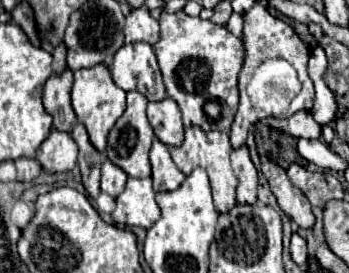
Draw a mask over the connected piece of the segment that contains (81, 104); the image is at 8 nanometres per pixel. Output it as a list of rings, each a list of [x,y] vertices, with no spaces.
[[[99,63],[89,69],[77,69],[75,71],[75,83],[71,89],[71,103],[77,115],[77,121],[81,121],[89,133],[89,139],[99,151],[105,151],[107,133],[115,125],[115,121],[125,111],[125,91],[113,83],[111,71],[105,63]]]

